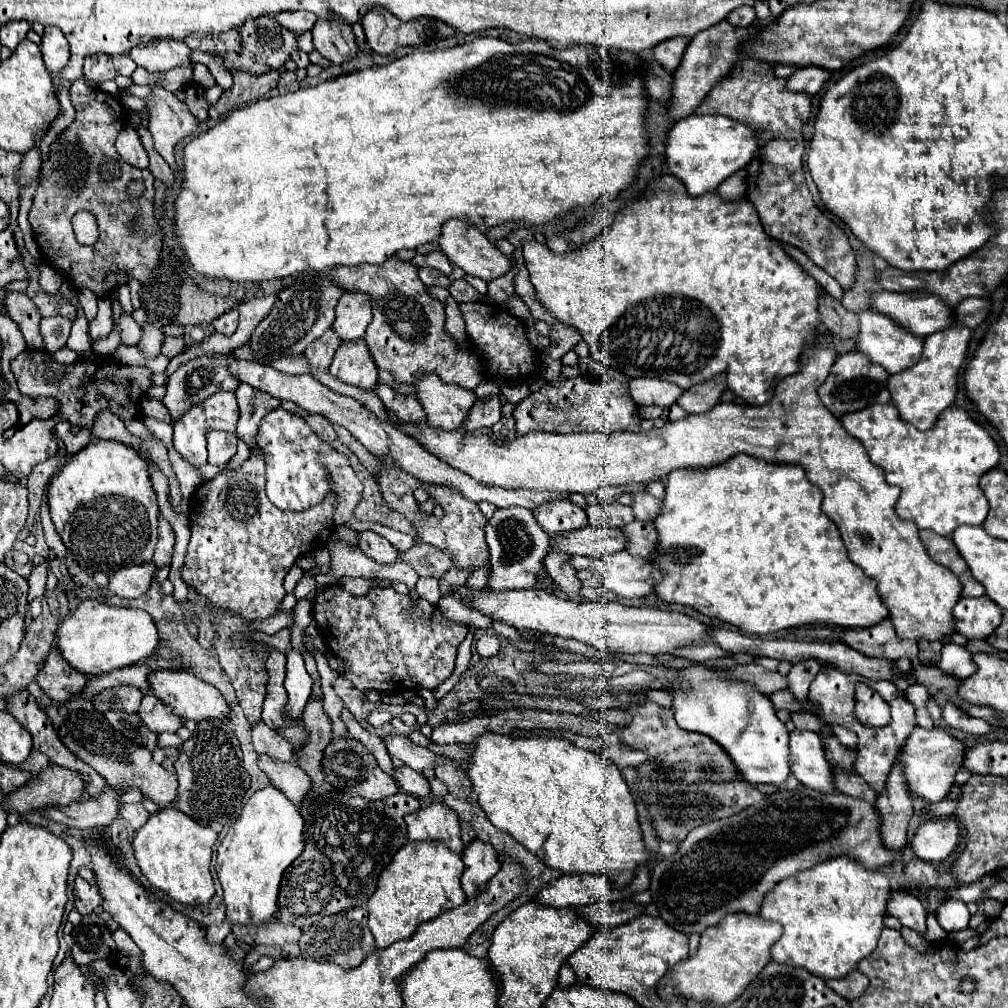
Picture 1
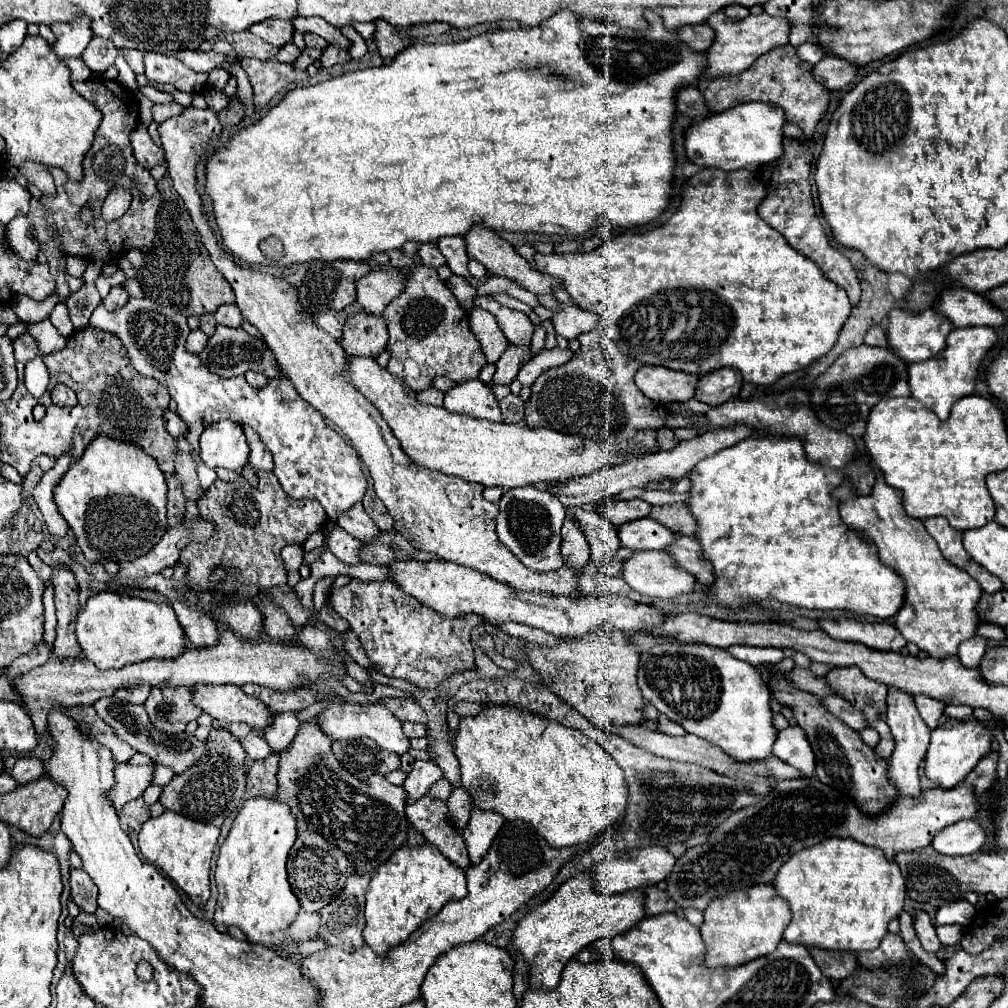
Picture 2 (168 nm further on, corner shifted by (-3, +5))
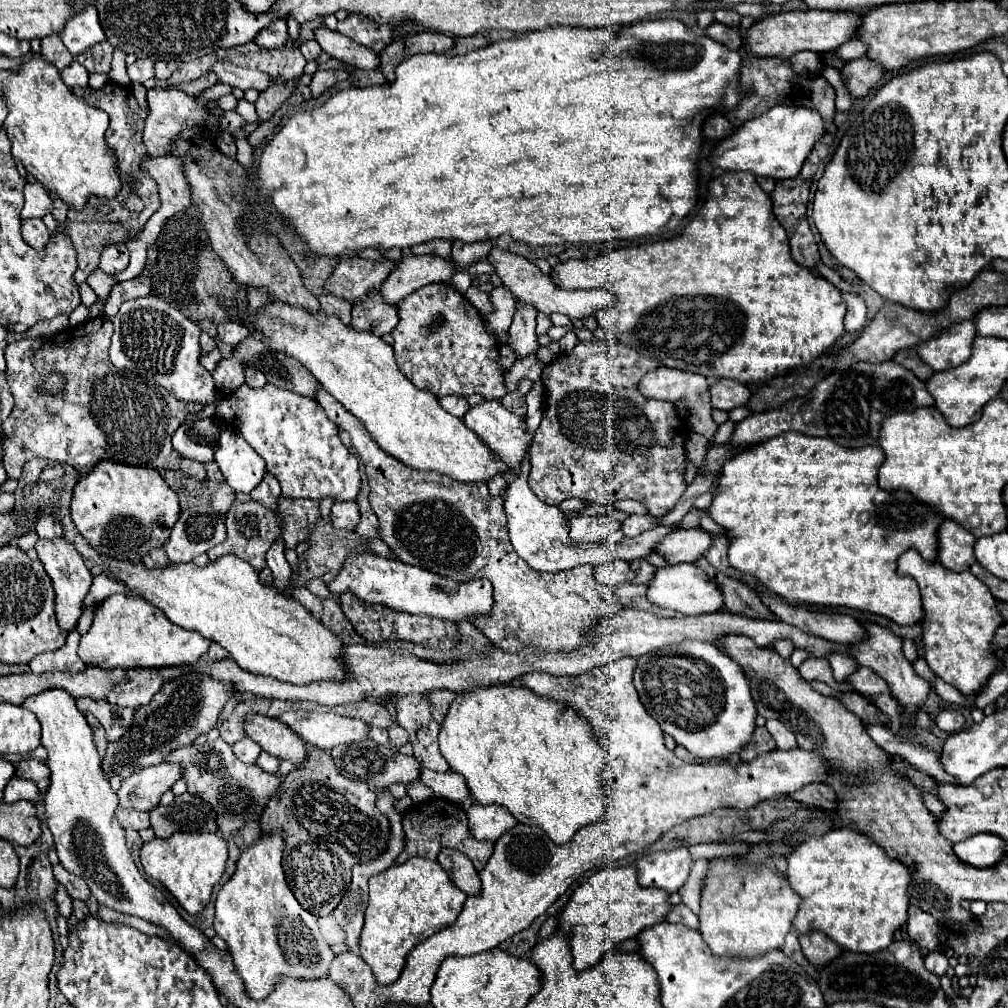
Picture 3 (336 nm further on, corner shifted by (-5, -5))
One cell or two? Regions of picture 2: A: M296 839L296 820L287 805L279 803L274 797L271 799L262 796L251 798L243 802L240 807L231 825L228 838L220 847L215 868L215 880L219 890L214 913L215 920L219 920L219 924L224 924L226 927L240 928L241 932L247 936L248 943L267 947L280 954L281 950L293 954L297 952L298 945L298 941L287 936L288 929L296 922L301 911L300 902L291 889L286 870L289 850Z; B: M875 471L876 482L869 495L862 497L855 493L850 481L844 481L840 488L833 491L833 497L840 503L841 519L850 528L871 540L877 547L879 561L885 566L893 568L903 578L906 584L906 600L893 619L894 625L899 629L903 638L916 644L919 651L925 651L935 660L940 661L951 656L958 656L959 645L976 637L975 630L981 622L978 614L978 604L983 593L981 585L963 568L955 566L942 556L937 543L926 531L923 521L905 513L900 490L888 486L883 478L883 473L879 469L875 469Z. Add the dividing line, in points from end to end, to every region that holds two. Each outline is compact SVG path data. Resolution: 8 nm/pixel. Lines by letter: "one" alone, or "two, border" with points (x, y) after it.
A: one
B: one

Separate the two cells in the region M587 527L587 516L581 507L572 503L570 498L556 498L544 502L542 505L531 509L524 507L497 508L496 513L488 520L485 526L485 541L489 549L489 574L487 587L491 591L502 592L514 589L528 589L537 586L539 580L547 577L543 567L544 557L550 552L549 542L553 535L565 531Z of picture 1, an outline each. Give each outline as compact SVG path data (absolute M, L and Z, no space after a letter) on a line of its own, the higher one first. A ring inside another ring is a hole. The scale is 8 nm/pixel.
M556 498L532 508L540 528L548 535L587 527L587 516L581 507L572 503L570 498Z
M524 507L497 508L496 513L485 526L485 541L489 549L489 574L487 587L502 592L514 589L528 589L537 586L539 580L547 577L543 567L544 557L550 552L551 535L540 528L532 510Z

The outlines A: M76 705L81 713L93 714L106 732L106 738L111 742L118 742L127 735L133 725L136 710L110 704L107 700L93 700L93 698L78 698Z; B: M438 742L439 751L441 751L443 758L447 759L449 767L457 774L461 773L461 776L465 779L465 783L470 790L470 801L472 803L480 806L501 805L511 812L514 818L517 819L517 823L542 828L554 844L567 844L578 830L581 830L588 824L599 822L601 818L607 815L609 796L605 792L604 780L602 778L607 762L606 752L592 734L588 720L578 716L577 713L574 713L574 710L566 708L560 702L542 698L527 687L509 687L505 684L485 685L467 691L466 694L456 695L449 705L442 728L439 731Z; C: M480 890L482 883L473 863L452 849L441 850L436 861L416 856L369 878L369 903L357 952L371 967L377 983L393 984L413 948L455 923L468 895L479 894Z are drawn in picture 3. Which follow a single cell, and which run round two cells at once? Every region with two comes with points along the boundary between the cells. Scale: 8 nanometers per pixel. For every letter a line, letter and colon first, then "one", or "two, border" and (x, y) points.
A: one
B: one
C: two, border (435, 861), (446, 871), (451, 882), (467, 895)

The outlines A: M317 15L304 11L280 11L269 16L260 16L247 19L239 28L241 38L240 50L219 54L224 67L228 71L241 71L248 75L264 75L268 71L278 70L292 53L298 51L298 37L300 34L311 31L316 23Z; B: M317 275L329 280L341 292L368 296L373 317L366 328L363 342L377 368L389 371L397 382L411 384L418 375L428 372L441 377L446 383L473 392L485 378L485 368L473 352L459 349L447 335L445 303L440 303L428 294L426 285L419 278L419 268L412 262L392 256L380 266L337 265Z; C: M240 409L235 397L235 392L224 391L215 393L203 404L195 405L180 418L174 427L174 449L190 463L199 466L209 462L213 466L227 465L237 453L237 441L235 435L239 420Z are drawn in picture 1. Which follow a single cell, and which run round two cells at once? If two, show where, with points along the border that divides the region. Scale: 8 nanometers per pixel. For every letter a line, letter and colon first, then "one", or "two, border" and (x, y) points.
A: two, border (270, 14), (278, 23), (298, 36)
B: one
C: two, border (234, 432), (218, 427), (210, 427), (205, 432), (204, 440), (206, 442), (207, 461)

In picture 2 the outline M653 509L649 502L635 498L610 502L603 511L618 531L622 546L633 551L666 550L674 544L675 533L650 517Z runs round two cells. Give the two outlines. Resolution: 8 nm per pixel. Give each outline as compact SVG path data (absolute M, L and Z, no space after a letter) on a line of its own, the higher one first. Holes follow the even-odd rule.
M641 498L626 501L613 501L604 507L605 517L609 519L614 528L622 527L622 524L631 523L650 516L654 506Z
M647 516L617 527L622 546L633 551L666 550L675 542L675 533L670 527Z

